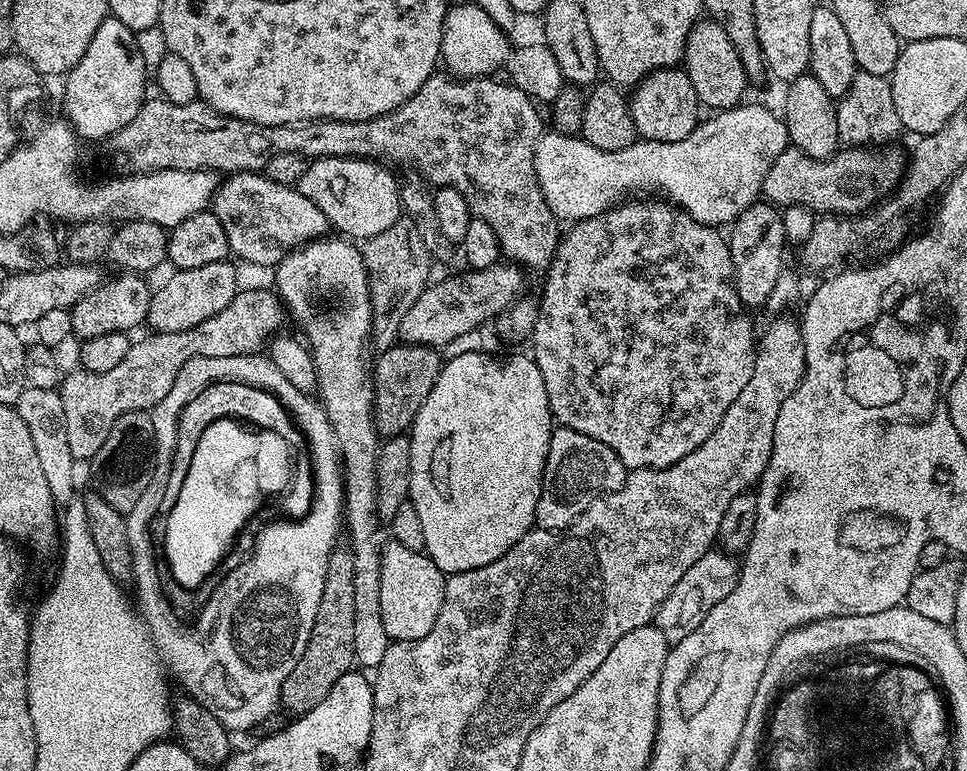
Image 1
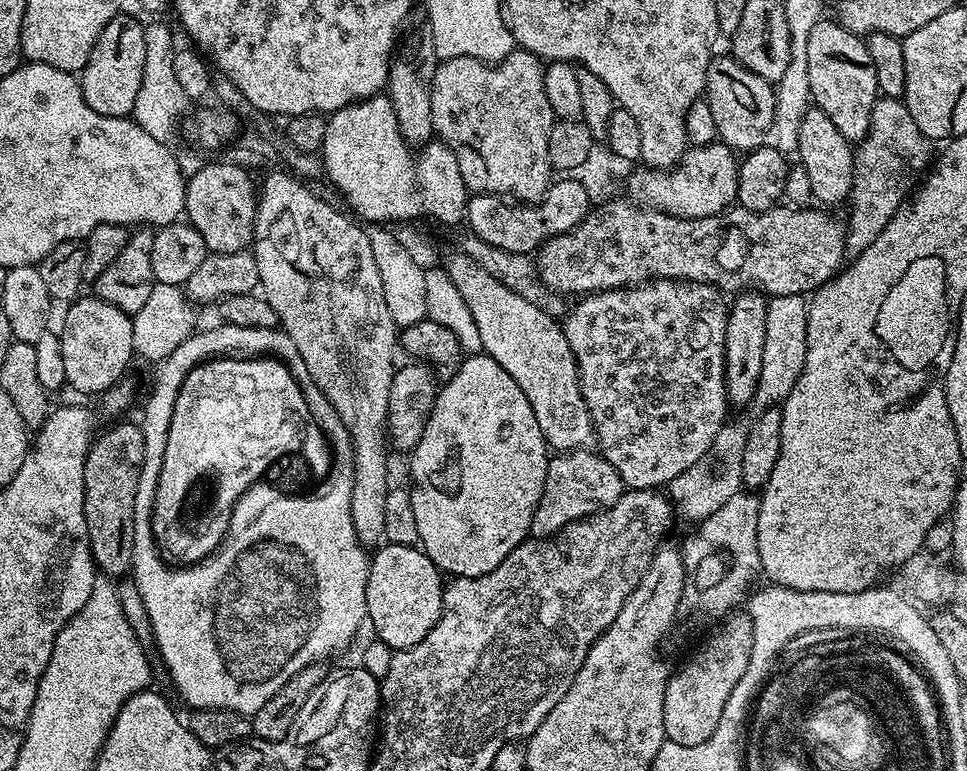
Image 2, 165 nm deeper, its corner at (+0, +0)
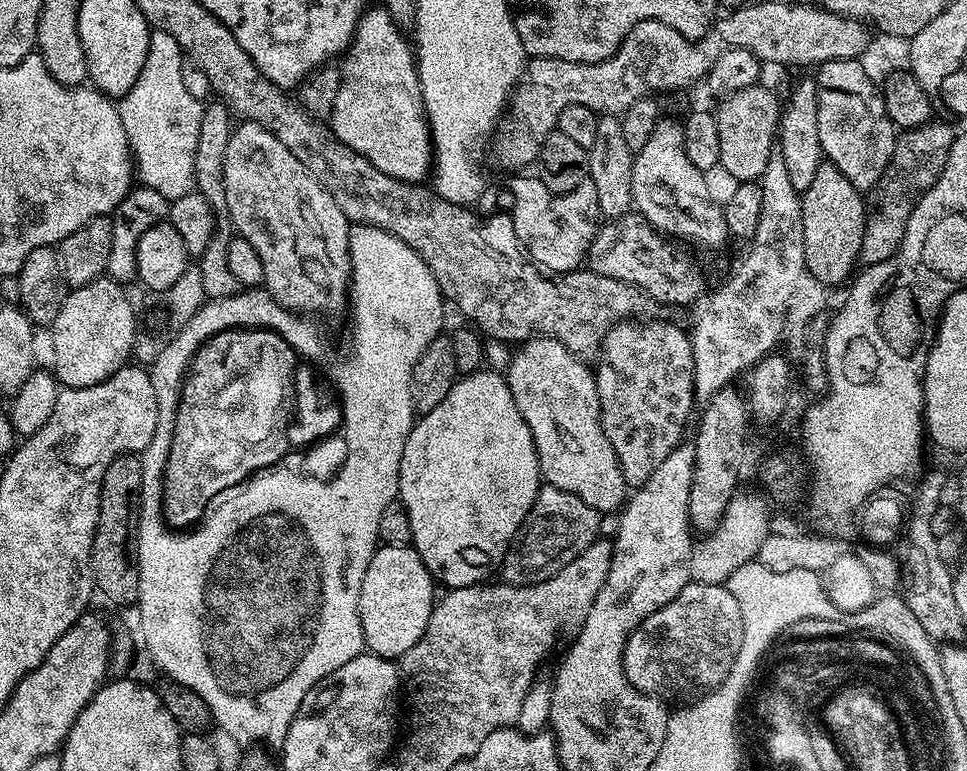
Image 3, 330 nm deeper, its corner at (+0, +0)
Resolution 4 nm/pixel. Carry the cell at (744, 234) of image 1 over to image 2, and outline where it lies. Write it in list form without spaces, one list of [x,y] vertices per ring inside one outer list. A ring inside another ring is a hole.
[[[745,290],[728,308],[724,343],[724,381],[729,405],[747,406],[758,390],[762,371],[762,350],[766,341],[766,316],[769,297],[759,290]]]

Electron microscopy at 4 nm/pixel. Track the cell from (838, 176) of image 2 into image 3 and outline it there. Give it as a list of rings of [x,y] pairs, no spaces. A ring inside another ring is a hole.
[[[825,162],[818,166],[814,182],[810,182],[800,197],[805,264],[818,282],[831,286],[843,285],[843,280],[847,281],[857,267],[866,223],[864,200],[860,196],[863,196],[861,189],[855,188],[842,170]]]

